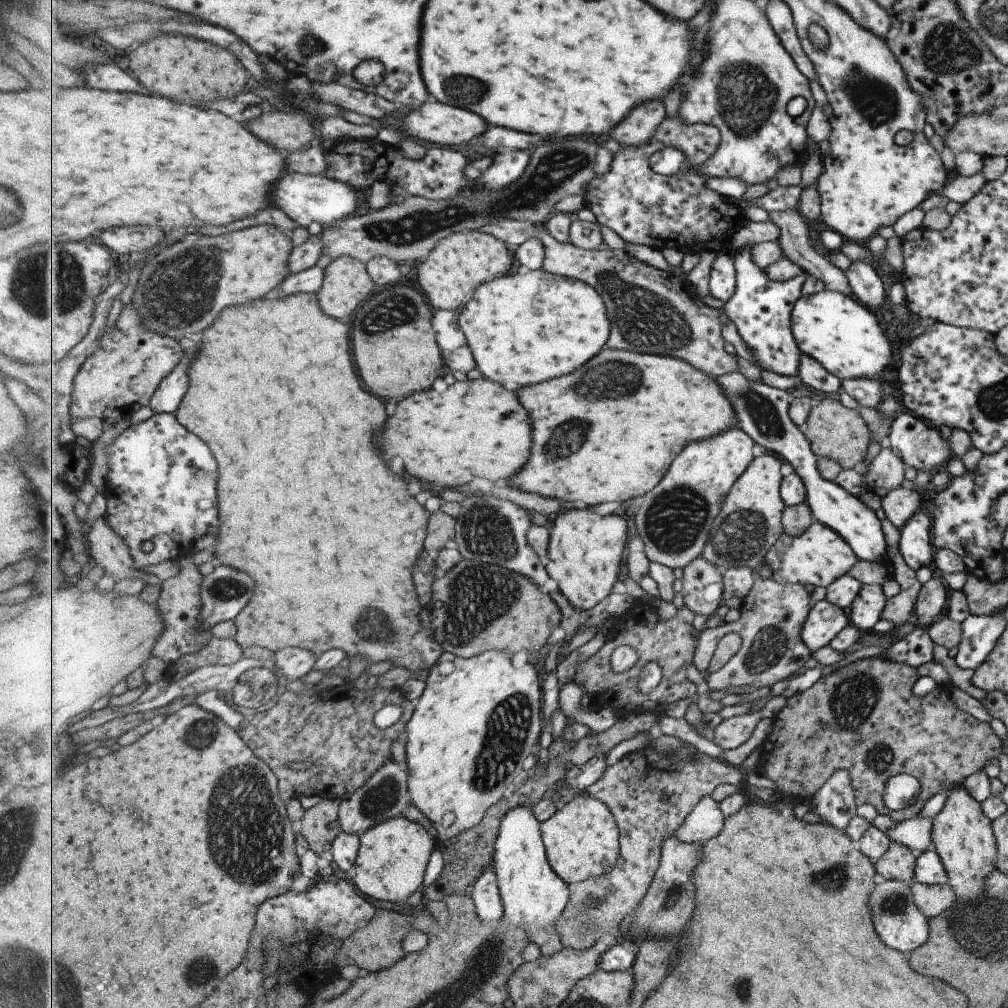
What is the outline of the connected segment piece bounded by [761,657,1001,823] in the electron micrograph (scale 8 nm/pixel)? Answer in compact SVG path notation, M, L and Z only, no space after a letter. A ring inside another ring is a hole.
M866 657L852 661L827 676L819 676L811 688L789 698L773 719L773 730L767 740L769 743L779 740L779 744L783 748L787 744L789 750L769 750L766 746L761 750L764 768L776 781L778 790L809 798L833 776L833 772L847 770L857 804L866 801L873 805L877 814L885 814L898 823L919 814L925 801L939 790L949 791L955 786L969 784L971 774L979 773L990 759L997 760L1001 755L999 738L988 723L980 722L957 708L951 698L938 688L934 688L929 696L913 696L912 686L917 679L914 668L905 664ZM899 773L918 778L920 791L909 807L892 811L883 804L883 790L887 778Z

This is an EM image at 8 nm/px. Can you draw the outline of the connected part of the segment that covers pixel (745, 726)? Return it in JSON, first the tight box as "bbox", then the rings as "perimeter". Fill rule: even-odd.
{"bbox":[712,712,761,751],"perimeter":[[[759,712],[729,717],[722,720],[713,730],[712,739],[723,751],[739,748],[753,736],[755,728],[759,726],[759,720],[761,720]]]}

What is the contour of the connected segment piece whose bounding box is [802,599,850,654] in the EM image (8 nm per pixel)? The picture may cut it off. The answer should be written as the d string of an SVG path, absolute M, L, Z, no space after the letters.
M823 599L814 602L808 622L804 625L803 642L809 646L809 652L812 654L821 647L827 646L837 633L849 624L847 616L839 606Z

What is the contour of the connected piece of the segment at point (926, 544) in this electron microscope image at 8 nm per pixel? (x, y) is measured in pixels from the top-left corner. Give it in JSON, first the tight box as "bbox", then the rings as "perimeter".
{"bbox":[898,510,934,571],"perimeter":[[[917,510],[905,522],[905,526],[898,530],[898,552],[911,570],[915,571],[922,566],[931,567],[934,548],[930,542],[930,523],[926,512]]]}

